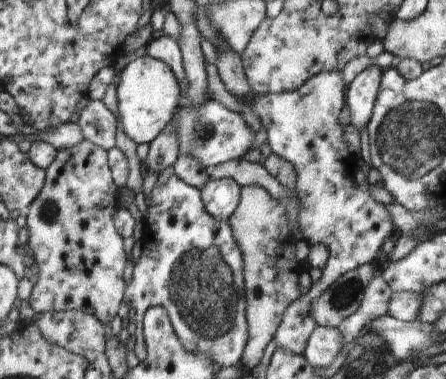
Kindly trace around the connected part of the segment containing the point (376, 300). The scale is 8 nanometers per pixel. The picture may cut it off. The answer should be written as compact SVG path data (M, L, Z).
M378 271L367 286L363 301L357 311L336 327L341 332L345 345L355 340L366 325L381 316L388 315L388 305L392 294L391 288Z

